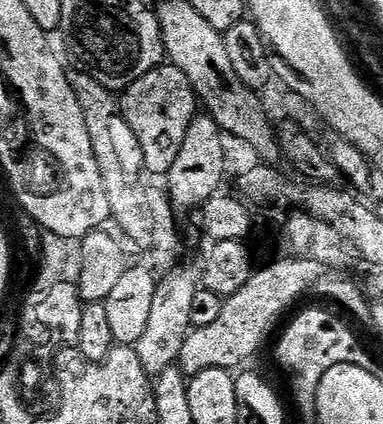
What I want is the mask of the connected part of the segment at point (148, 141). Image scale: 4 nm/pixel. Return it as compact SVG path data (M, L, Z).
M161 65L146 73L146 77L138 77L134 85L123 91L119 100L120 114L140 148L142 167L152 175L167 176L174 161L178 161L178 149L182 149L186 129L198 111L196 92L192 90L188 78L174 66Z

